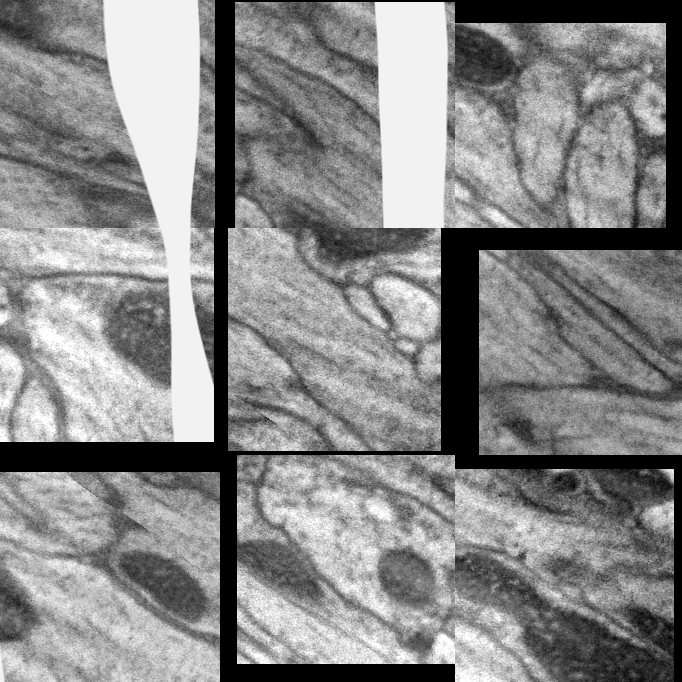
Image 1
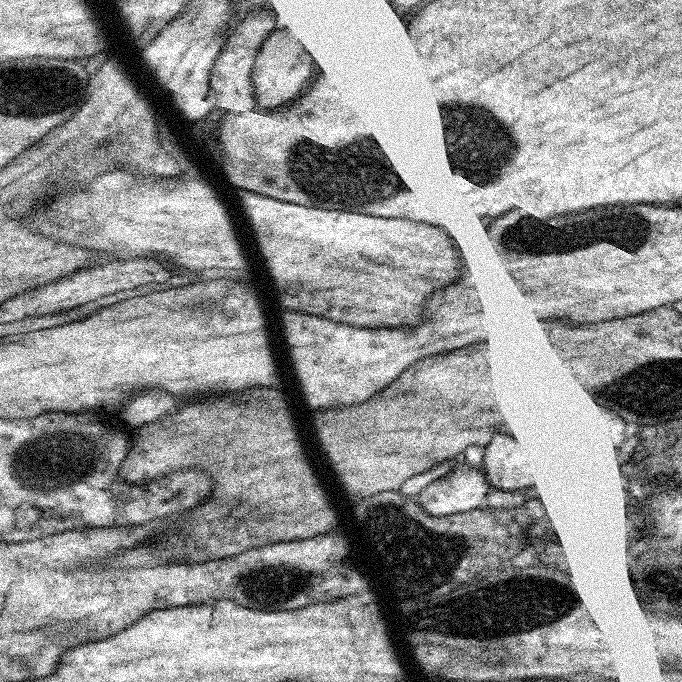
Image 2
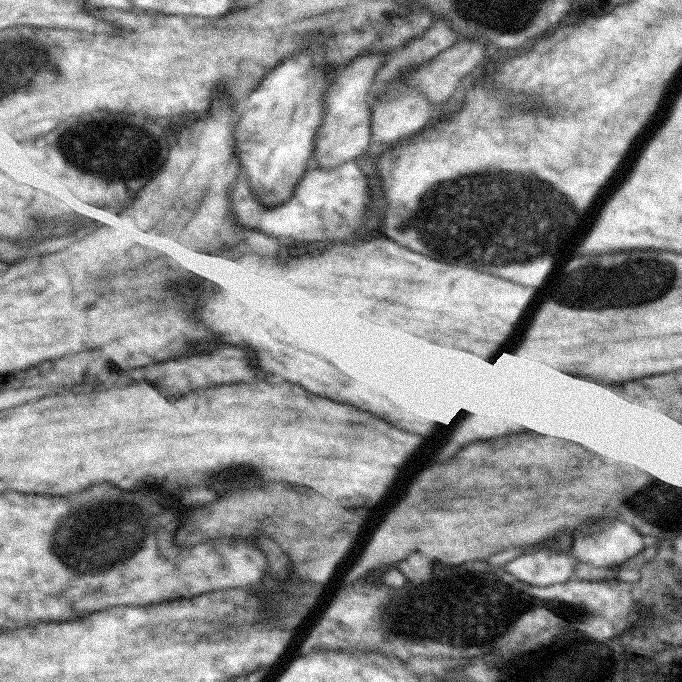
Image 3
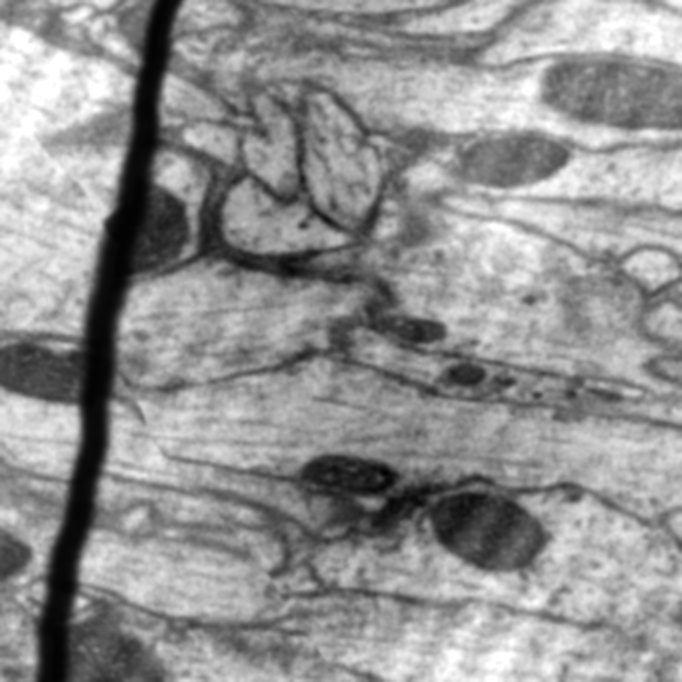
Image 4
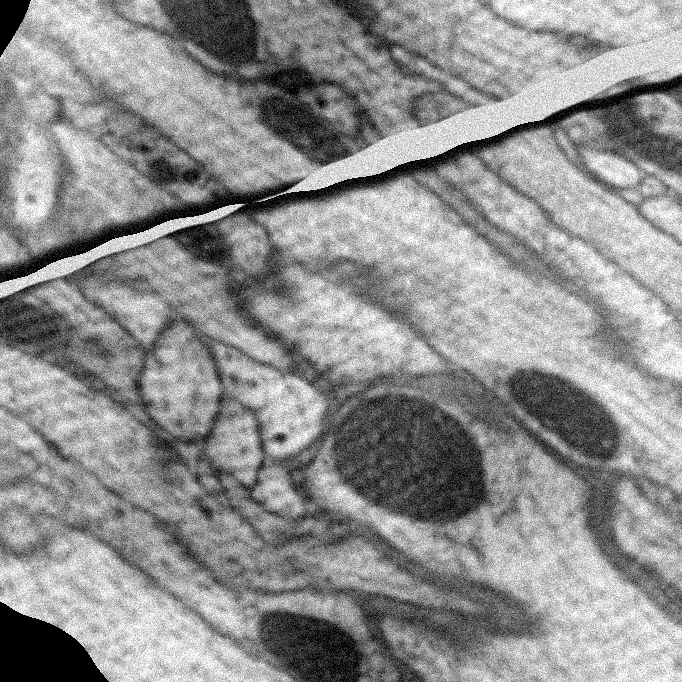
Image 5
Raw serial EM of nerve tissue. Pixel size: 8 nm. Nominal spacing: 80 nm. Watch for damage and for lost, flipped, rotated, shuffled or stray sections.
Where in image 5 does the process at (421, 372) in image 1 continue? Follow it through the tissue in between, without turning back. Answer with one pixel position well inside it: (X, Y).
(668, 215)

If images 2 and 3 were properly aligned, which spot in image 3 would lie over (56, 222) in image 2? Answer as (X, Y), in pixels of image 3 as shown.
(148, 294)

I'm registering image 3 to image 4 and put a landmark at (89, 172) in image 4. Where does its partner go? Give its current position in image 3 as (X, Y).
(589, 151)

